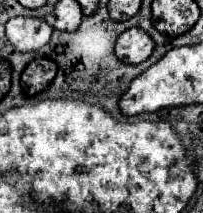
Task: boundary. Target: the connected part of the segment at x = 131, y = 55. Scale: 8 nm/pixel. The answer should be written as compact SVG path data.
M129 28L119 36L115 54L125 64L139 64L151 56L153 48L155 48L155 42L145 30Z

